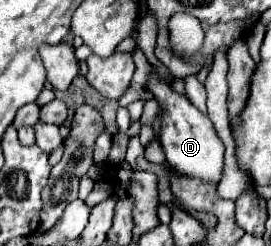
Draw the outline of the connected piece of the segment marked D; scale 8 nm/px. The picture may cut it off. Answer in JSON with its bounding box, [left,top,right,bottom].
[145,67,223,183]

